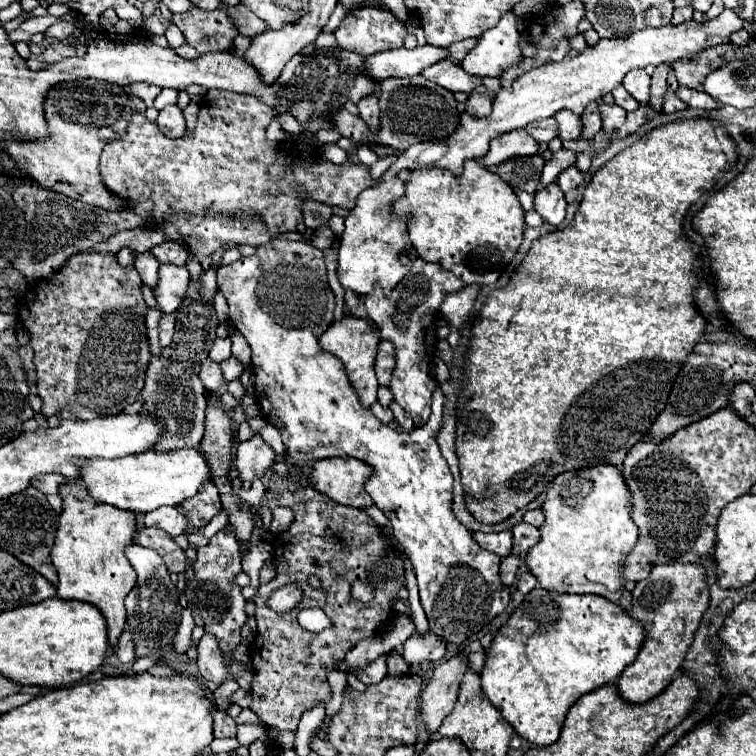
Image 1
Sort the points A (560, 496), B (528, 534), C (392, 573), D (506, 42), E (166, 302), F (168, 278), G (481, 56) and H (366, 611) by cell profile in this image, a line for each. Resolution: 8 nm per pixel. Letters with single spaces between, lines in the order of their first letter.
A
B
C H
D G
E F

